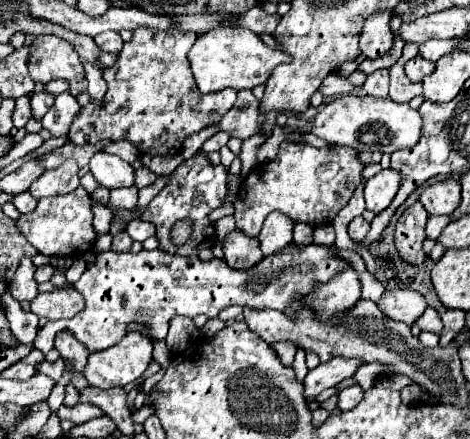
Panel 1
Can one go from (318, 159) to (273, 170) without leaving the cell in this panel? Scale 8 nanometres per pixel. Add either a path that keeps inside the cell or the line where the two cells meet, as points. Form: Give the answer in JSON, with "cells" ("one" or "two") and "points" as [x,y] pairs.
{"cells":"one","points":[[295,171]]}

